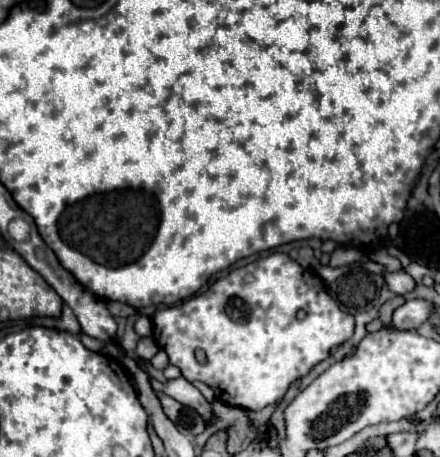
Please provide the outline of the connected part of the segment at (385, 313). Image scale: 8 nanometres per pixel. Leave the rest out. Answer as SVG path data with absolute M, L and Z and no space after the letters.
M395 296L395 298L387 300L387 302L381 306L381 310L379 310L379 318L381 318L381 322L387 324L387 320L393 320L393 312L395 312L403 302L405 302L403 296Z

